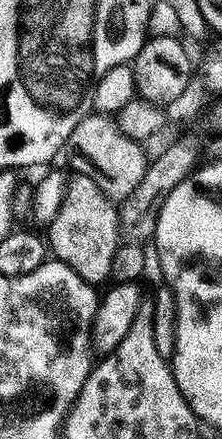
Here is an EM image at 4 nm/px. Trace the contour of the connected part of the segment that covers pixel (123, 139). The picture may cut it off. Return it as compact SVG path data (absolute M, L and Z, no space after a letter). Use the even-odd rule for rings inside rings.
M90 114L71 130L71 138L67 138L63 152L69 155L69 164L76 175L91 178L109 200L120 202L128 198L139 182L143 182L147 155L141 148L144 147L138 141L127 138L127 134L119 130L116 119L105 114Z

